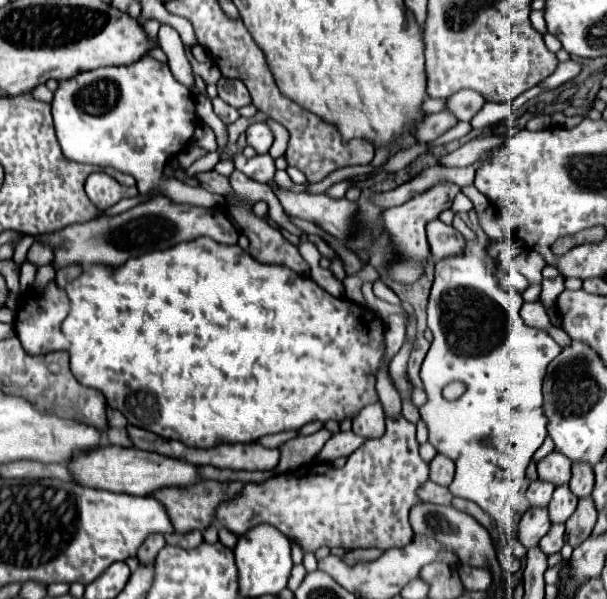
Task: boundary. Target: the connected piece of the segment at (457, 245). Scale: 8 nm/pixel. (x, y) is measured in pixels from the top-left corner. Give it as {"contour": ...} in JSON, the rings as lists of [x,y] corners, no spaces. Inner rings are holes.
{"contour":[[[438,218],[426,224],[428,230],[428,242],[432,246],[432,256],[436,260],[458,254],[464,248],[464,238],[460,232],[456,232],[452,226],[440,222]]]}

